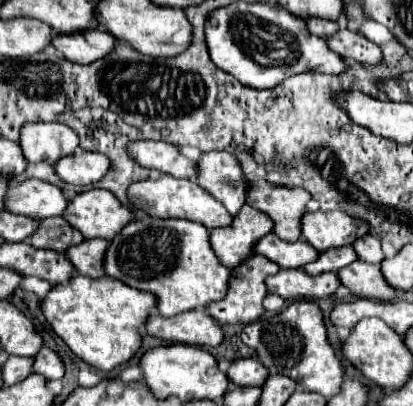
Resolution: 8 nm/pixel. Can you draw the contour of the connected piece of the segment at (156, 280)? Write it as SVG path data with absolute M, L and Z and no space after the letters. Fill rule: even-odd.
M141 218L125 224L121 234L109 242L109 250L105 252L105 274L129 284L131 288L155 294L155 310L161 316L175 316L179 312L205 308L209 302L221 300L227 292L231 268L225 268L213 254L209 230L199 222L177 218L155 224L163 226L149 226ZM161 230L169 232L169 236L161 236Z

